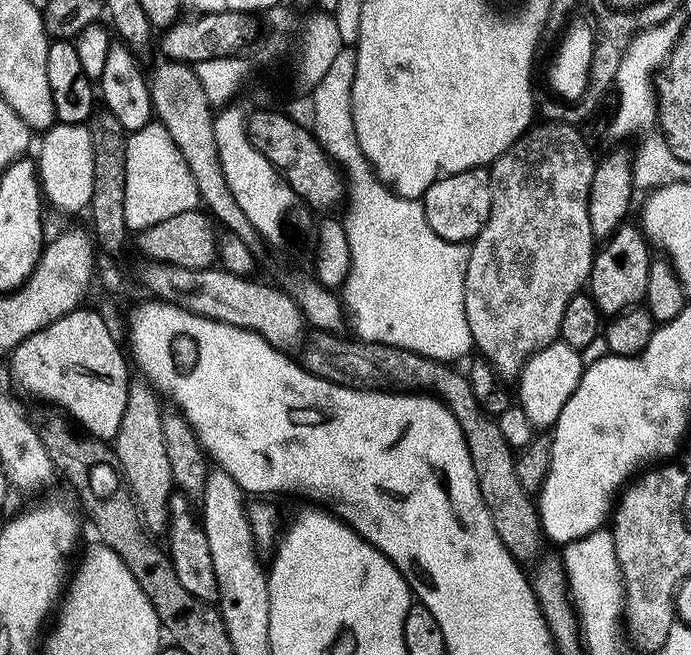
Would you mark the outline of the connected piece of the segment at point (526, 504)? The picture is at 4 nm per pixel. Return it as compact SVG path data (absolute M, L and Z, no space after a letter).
M351 339L338 341L336 348L305 347L302 352L303 367L323 380L347 388L434 394L437 400L444 401L454 418L458 418L460 429L468 439L468 453L474 462L474 474L478 478L482 498L490 510L494 530L498 530L506 550L510 550L510 554L521 565L528 566L531 560L531 564L539 561L546 540L542 535L537 505L518 478L514 449L506 442L502 430L498 430L495 419L480 405L478 398L474 398L474 390L467 375L463 371L455 372L451 363L431 360L428 356L405 348L374 344L371 340Z

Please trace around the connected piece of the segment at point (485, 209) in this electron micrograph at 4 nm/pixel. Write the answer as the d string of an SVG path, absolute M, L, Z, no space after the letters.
M471 168L465 172L443 176L434 181L422 197L424 217L430 230L434 230L434 234L438 234L443 240L455 244L464 244L476 239L486 218L490 218L491 205L492 186L489 173L484 168Z

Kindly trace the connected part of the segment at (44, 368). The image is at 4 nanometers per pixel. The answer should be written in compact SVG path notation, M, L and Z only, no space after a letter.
M81 306L50 322L50 326L30 334L30 338L23 340L10 353L11 360L12 380L26 395L33 396L36 400L45 400L48 404L57 404L56 408L71 417L76 424L80 423L89 432L89 437L107 442L115 439L126 409L130 360L125 349L110 338L103 315L91 312L88 306Z

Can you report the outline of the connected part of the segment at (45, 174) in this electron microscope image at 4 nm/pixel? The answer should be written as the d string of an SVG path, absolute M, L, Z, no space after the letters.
M61 124L43 133L38 155L38 179L42 196L60 212L80 212L89 207L94 186L91 142L84 124Z

